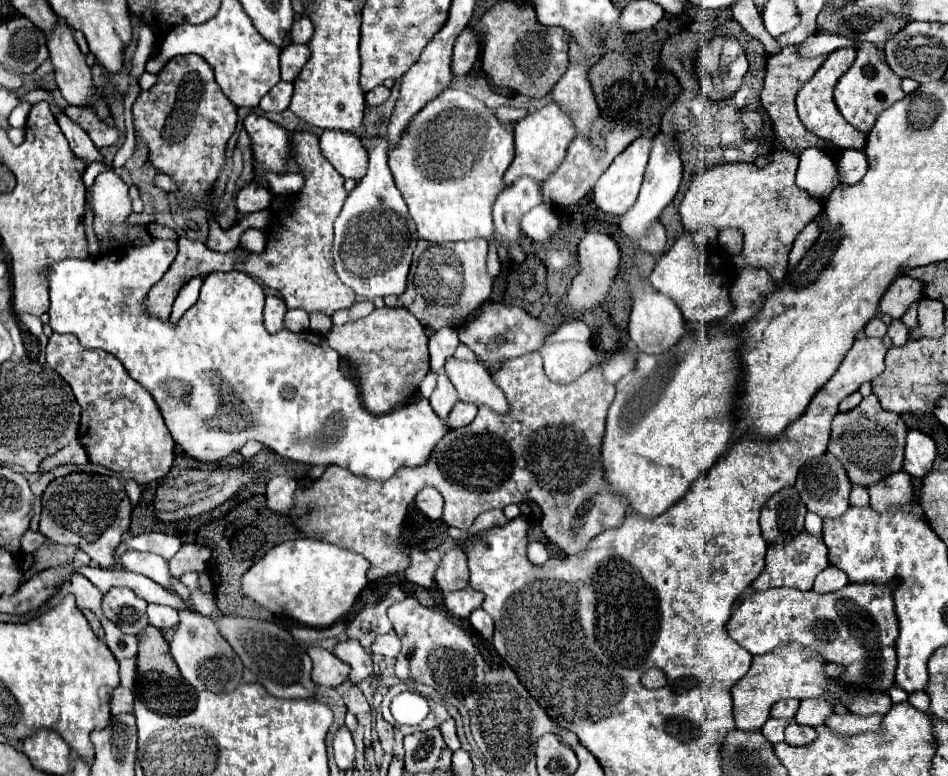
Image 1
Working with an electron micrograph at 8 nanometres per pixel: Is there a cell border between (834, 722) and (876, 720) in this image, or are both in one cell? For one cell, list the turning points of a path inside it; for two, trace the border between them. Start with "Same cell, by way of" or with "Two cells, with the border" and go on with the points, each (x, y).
Same cell, by way of (837, 727)

